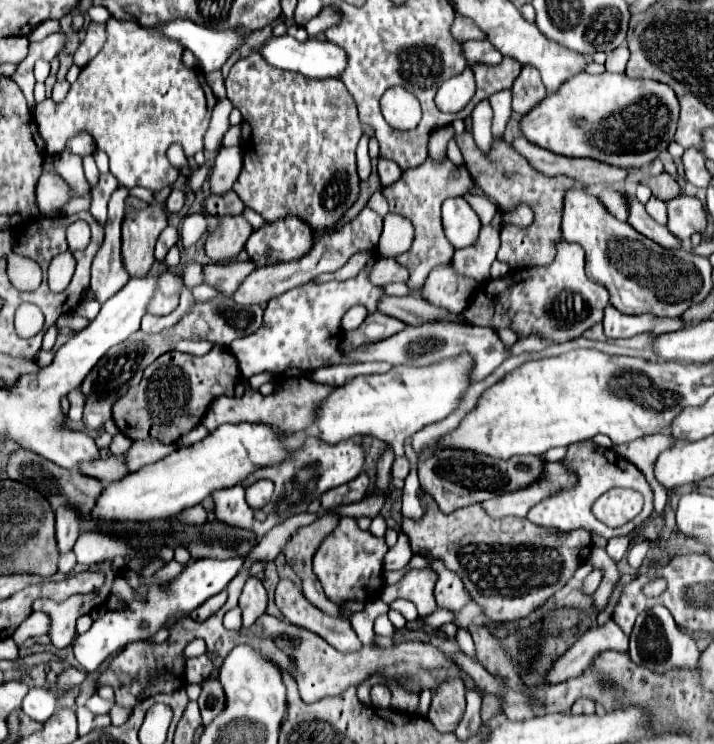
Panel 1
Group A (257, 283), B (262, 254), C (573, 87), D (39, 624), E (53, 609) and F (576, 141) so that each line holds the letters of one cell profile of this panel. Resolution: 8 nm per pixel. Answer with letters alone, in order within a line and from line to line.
A
B
C F
D
E

